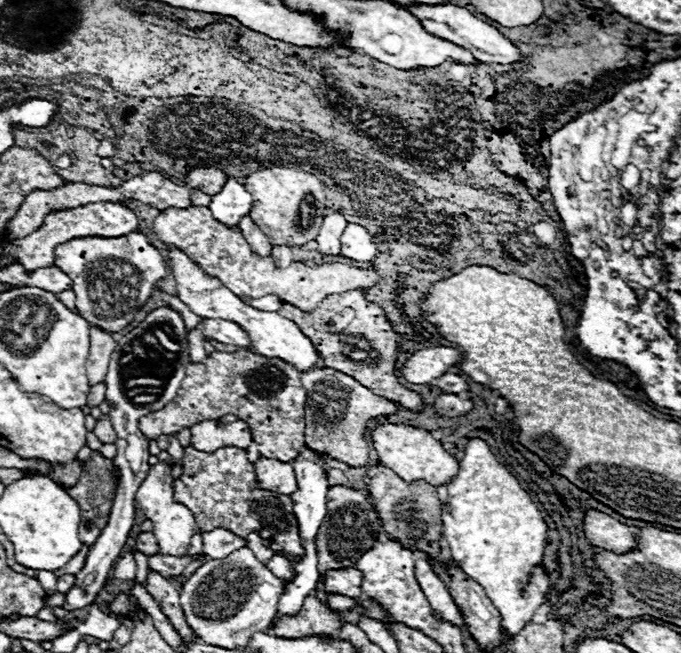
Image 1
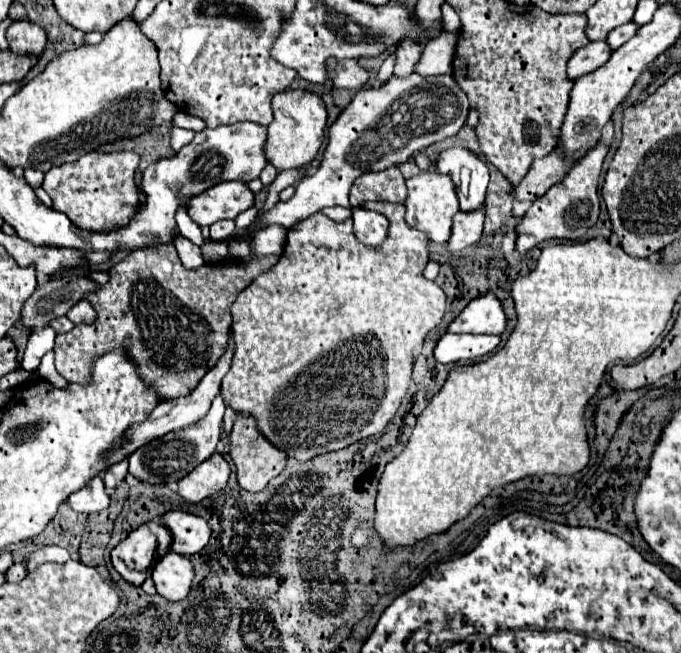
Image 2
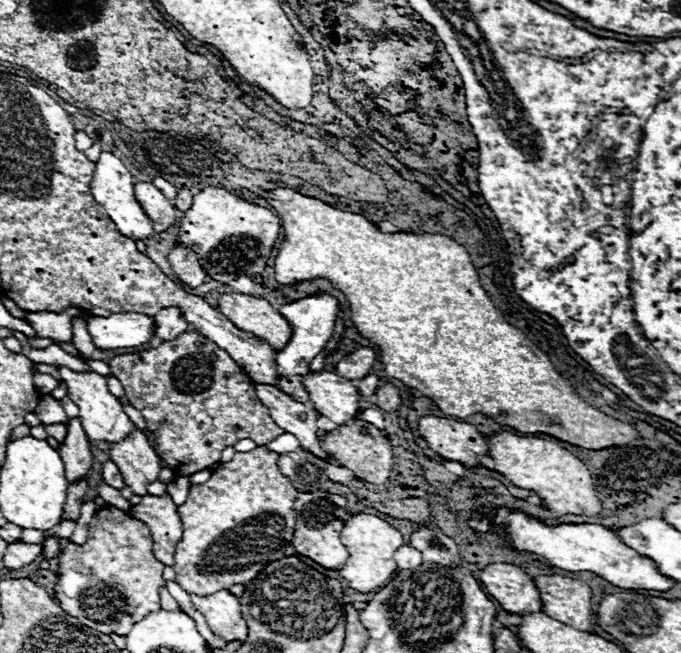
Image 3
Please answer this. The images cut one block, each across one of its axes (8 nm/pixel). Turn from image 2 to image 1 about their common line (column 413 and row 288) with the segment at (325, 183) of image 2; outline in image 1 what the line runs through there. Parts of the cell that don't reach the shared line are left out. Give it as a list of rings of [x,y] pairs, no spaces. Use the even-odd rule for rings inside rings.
[[[140,232],[120,238],[86,236],[60,244],[56,248],[56,266],[74,282],[76,308],[82,316],[108,332],[126,328],[166,274],[164,258]]]

